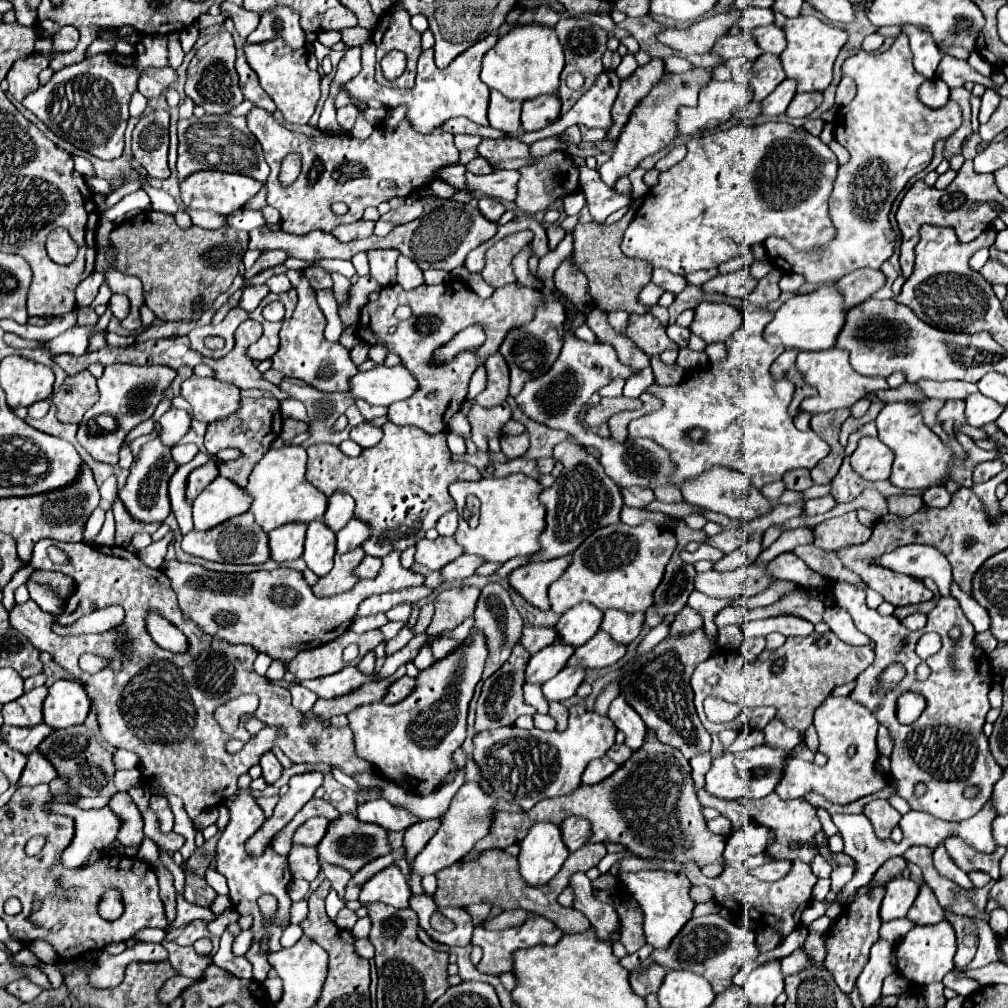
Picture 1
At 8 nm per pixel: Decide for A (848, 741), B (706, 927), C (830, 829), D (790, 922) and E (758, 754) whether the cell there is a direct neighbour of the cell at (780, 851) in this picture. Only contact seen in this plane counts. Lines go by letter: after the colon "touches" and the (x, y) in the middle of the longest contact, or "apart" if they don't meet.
A: touches (786, 798)
B: apart
C: touches (818, 818)
D: touches (770, 828)
E: touches (759, 798)

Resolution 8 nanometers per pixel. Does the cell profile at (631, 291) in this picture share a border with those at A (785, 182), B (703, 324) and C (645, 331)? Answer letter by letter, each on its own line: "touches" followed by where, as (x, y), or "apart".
A: touches (625, 254)
B: apart
C: touches (638, 313)

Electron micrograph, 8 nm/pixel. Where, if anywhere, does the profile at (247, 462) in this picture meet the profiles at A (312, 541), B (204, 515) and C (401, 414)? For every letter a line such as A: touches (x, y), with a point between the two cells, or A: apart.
A: apart
B: touches (231, 480)
C: apart

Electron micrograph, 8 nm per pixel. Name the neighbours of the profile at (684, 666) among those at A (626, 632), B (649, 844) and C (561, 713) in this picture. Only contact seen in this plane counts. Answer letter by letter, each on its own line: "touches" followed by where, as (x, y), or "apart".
A: apart
B: touches (668, 745)
C: apart

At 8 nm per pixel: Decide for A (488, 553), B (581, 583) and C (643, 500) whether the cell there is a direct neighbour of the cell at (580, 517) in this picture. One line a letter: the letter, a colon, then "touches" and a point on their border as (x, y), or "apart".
A: touches (544, 520)
B: touches (592, 533)
C: touches (622, 497)

